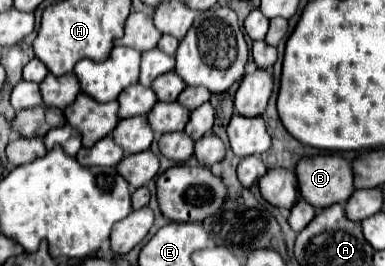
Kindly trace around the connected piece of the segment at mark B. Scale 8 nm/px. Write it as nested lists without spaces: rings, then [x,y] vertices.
[[[339,155],[303,157],[295,173],[301,197],[317,209],[345,203],[355,191],[351,165]]]

